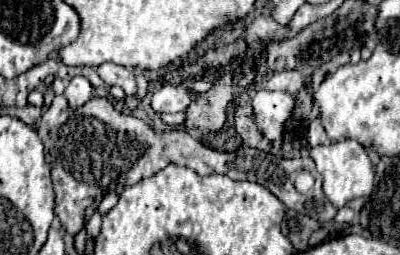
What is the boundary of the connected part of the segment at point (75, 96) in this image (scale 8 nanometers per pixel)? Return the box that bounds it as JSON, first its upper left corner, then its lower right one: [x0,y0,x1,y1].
[63,77,93,107]

